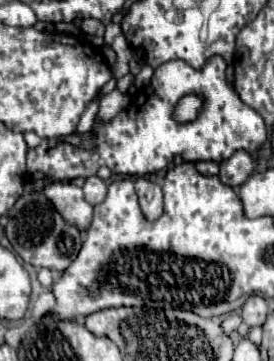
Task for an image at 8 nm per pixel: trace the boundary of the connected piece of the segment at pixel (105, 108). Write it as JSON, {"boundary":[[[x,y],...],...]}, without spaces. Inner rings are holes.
{"boundary":[[[113,89],[111,93],[107,93],[107,95],[101,97],[101,105],[99,105],[97,117],[101,121],[111,121],[119,111],[123,111],[123,107],[125,107],[127,101],[129,101],[127,93],[121,93],[119,89]]]}

